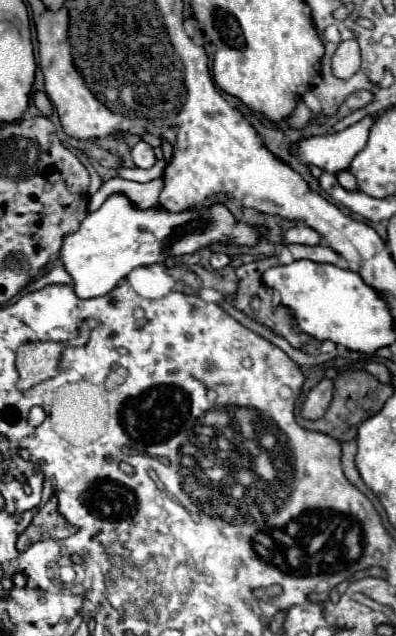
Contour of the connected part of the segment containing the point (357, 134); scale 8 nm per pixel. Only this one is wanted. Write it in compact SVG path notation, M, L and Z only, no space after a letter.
M367 115L359 123L331 133L327 137L307 137L291 145L291 153L307 165L315 165L327 173L339 175L341 171L349 169L351 159L367 145L367 135L375 125L377 115Z

